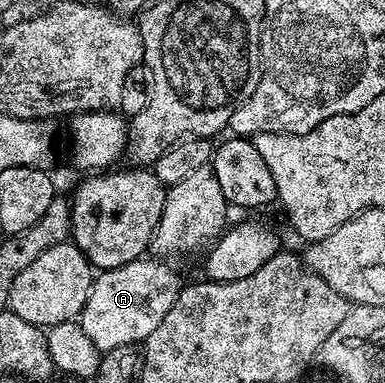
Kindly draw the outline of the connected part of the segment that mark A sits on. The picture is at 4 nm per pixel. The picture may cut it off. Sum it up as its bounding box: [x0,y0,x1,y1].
[77,258,181,353]

